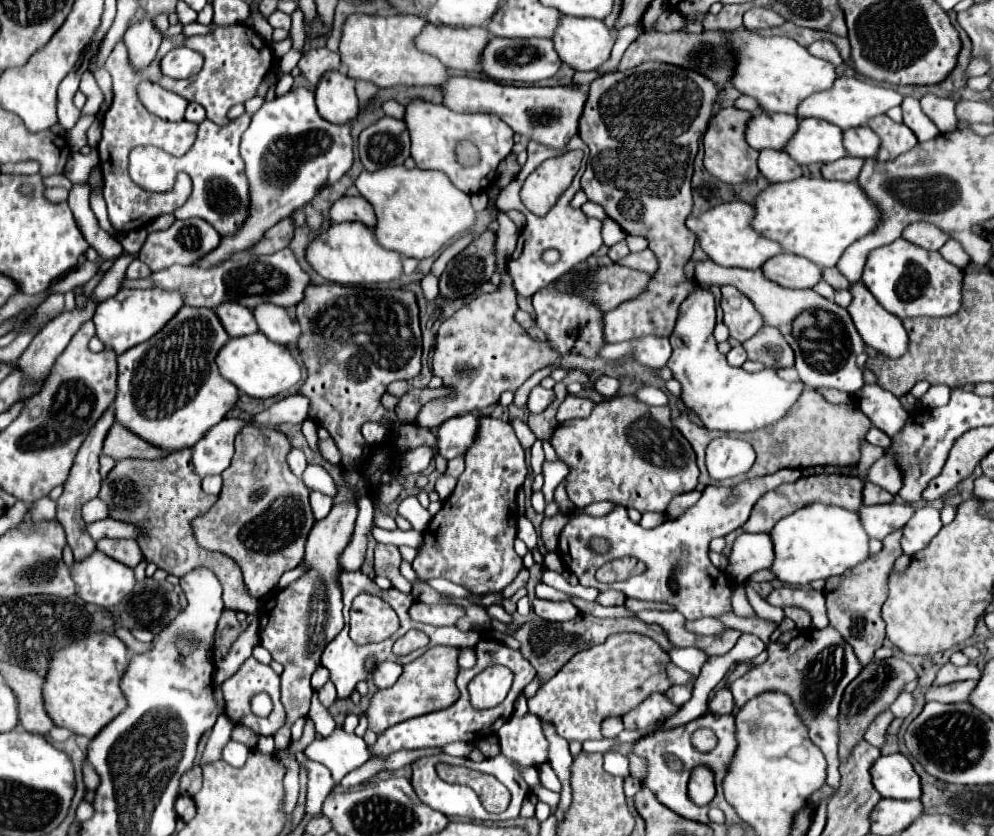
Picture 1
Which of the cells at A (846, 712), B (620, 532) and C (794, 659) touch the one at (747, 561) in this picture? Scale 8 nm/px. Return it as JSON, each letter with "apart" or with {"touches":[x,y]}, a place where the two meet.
{"A":"apart","B":{"touches":[727,577]},"C":"apart"}

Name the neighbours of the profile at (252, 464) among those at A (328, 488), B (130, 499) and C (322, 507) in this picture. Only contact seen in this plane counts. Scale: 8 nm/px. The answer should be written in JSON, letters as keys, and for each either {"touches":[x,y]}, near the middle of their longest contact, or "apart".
{"A":{"touches":[305,484]},"B":{"touches":[221,552]},"C":{"touches":[309,501]}}

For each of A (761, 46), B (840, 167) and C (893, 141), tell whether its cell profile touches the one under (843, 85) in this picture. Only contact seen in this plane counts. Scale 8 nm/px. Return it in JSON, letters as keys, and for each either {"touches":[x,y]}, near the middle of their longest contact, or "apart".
{"A":{"touches":[815,92]},"B":"apart","C":{"touches":[875,116]}}

